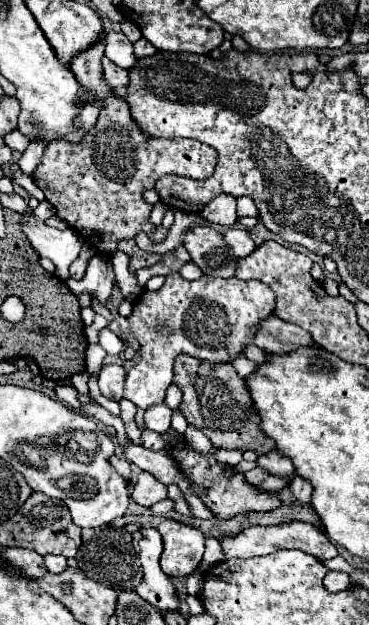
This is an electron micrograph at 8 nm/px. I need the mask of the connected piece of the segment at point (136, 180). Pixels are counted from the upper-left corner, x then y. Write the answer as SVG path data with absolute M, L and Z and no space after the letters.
M105 38L71 62L71 72L81 86L77 102L103 102L97 124L77 144L63 140L49 142L31 178L45 192L45 198L55 208L55 214L65 220L69 228L73 228L99 254L113 256L121 240L135 238L139 232L149 234L155 230L149 220L153 206L143 200L145 190L151 190L165 174L187 176L195 180L209 178L217 158L211 146L205 146L197 140L147 138L135 124L127 100L115 96L113 88L103 80L103 46Z

